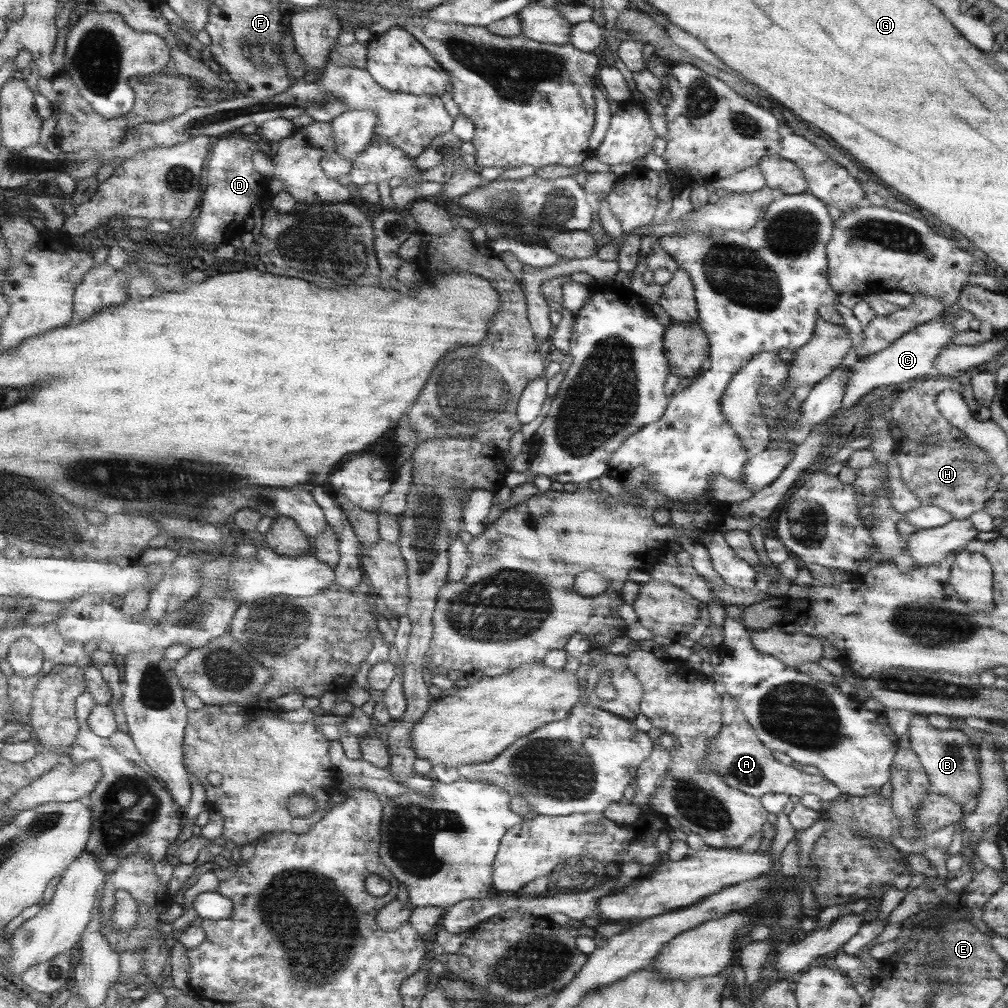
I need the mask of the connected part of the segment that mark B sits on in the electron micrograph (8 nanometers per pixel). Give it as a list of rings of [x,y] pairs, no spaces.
[[[922,713],[912,714],[906,731],[909,739],[909,746],[915,752],[927,780],[930,790],[951,802],[963,804],[976,796],[981,788],[979,779],[979,763],[976,758],[975,748],[971,744],[969,734],[960,729],[937,729],[927,724],[926,716]]]

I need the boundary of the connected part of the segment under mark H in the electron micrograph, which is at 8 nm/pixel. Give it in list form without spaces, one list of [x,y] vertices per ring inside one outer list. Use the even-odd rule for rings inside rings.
[[[930,372],[923,379],[911,381],[911,383],[898,388],[887,411],[888,423],[890,424],[889,432],[893,437],[893,455],[899,465],[901,482],[907,487],[907,490],[917,496],[921,505],[927,506],[929,504],[942,508],[949,512],[953,519],[967,519],[972,512],[983,511],[987,500],[999,488],[998,483],[1003,476],[996,470],[991,458],[987,456],[987,452],[983,452],[975,444],[971,444],[957,428],[953,428],[947,420],[939,415],[935,407],[935,398],[941,393],[941,390],[955,390],[963,396],[963,400],[975,420],[989,421],[990,411],[988,408],[979,405],[972,398],[969,378],[965,374],[955,376],[955,378],[947,378],[947,376],[937,376],[937,373]]]

